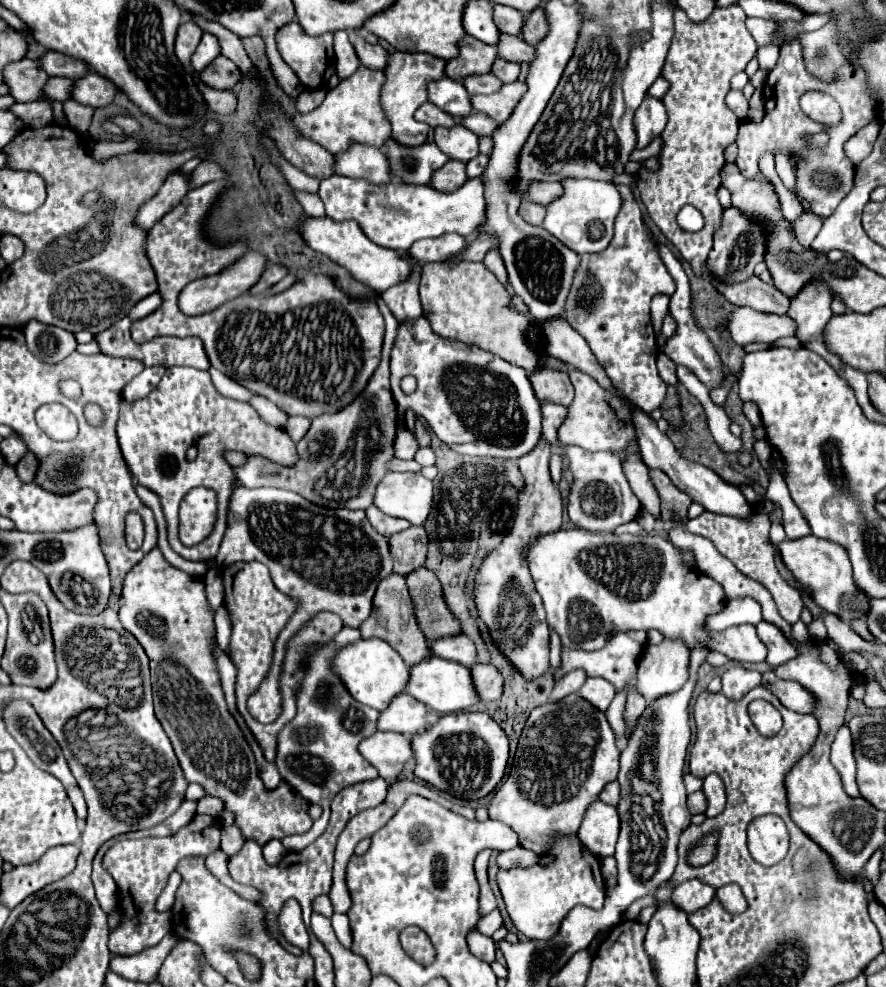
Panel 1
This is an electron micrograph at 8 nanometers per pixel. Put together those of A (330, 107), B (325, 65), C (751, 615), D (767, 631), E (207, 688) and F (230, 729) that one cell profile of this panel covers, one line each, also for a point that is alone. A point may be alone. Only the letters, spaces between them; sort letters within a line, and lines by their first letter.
A
B
C
D
E F

